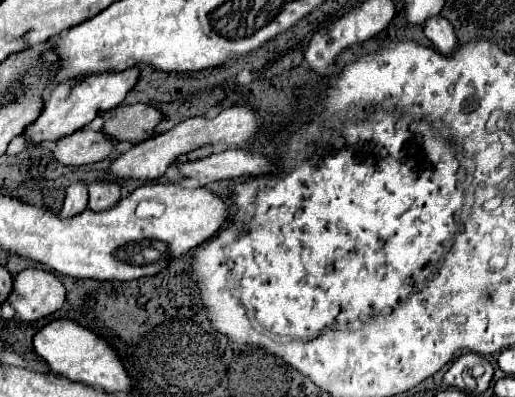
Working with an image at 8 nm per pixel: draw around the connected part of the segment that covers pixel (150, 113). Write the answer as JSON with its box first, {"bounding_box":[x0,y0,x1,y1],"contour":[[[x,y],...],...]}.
{"bounding_box":[99,104,165,144],"contour":[[[129,104],[99,114],[105,120],[103,132],[115,140],[139,144],[157,134],[157,126],[165,116],[151,104]]]}

